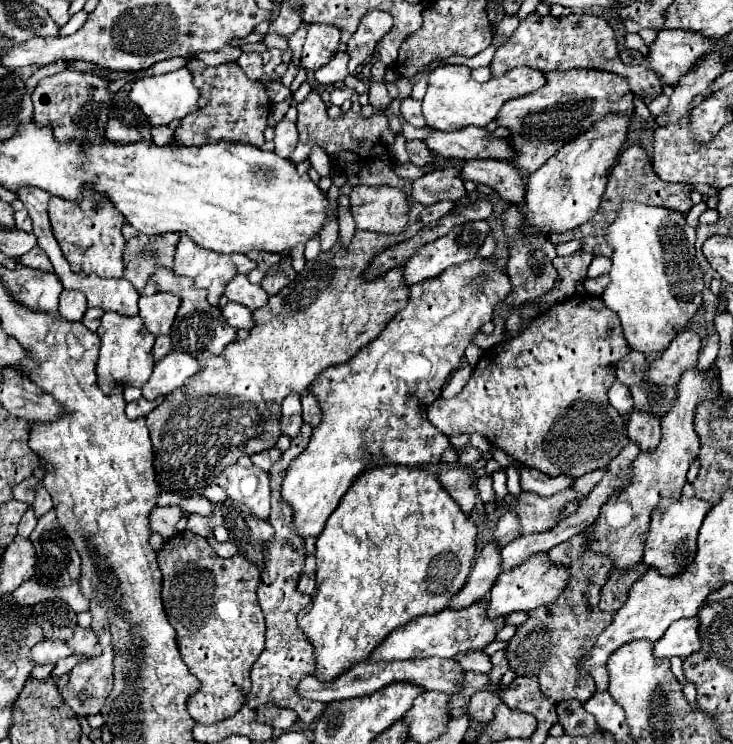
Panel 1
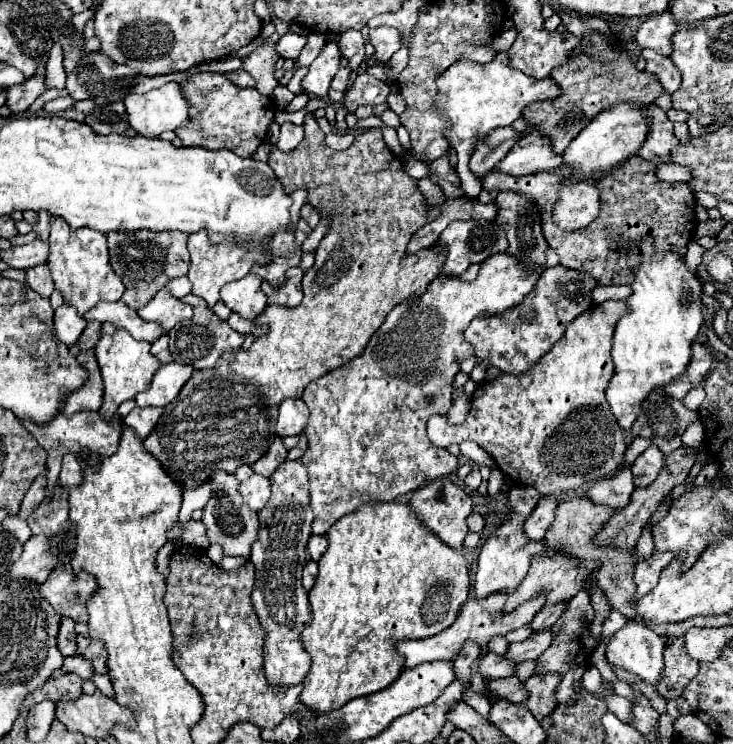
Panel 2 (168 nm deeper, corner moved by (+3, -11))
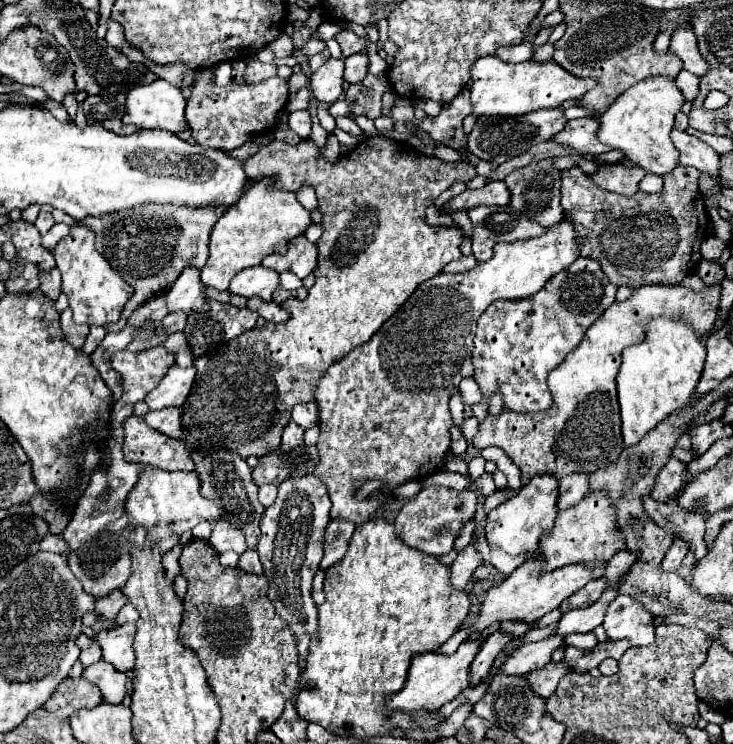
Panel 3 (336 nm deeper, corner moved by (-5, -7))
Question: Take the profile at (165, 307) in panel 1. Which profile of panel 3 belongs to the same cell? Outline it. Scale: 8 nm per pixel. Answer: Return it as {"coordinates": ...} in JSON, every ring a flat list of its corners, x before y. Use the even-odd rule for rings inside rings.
{"coordinates":[[185,267,175,285,167,293,167,309,169,311,205,311,207,297,203,293,205,285,199,279,199,269]]}

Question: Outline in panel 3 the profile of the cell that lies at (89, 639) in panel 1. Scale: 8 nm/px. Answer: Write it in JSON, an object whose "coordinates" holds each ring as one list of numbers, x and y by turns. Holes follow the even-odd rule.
{"coordinates":[[125,623,113,627,111,631,99,631,97,635,97,641,103,649,103,659,121,673,127,673,135,667,133,631,137,631,135,623]]}

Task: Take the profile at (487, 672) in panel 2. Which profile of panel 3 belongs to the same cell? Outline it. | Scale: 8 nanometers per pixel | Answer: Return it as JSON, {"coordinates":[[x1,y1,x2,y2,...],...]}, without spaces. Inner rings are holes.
{"coordinates":[[553,635,537,643,525,643,511,657,507,657,501,671,509,675,527,675,529,671,545,667,551,661,551,653,563,645,565,645,565,637,561,635]]}

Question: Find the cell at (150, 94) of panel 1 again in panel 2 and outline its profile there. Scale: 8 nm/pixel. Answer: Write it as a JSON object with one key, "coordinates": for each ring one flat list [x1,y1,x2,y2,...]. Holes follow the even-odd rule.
{"coordinates":[[165,83,159,89,151,89,149,93,131,93,125,97,127,121,129,125,143,137,155,139,163,131,175,131,189,121,189,101,181,95,179,83]]}

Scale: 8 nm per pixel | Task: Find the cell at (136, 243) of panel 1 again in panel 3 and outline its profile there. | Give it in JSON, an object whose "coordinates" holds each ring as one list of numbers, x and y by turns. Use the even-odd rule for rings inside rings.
{"coordinates":[[145,203,145,207,115,211,113,215,101,215,101,219,81,221,81,225,93,229,97,251,101,251,111,267,117,269,135,289,119,323,107,327,107,331,121,331,133,309,155,295,167,293,185,267,201,269,205,265,209,257,209,235,219,219,215,209,221,207,171,207,161,203]]}

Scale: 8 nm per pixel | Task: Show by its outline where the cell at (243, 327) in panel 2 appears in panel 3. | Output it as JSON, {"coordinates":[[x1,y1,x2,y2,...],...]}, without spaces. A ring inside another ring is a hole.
{"coordinates":[[251,297,251,299,247,301,247,307,249,307,251,311,257,311,261,317,265,317,267,321,273,321,273,323,283,323,283,321,289,319,289,313,287,313,281,305,273,303,273,301,265,303,263,299]]}

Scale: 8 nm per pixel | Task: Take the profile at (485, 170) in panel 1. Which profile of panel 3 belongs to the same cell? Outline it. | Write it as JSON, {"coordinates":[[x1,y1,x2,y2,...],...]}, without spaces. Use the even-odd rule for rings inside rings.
{"coordinates":[[679,165,673,173,665,175,663,181,665,181,663,191,657,195,639,191,633,197,625,197,603,191,577,167,563,171,561,205,565,217,573,221,577,235,581,235,579,253,581,257,597,261,603,273,617,287,629,285,637,289,645,283,681,283,687,275,691,275,697,269,697,263,701,261,699,245,707,237,709,215,705,209,705,197,699,191,699,171,695,171,695,167]]}

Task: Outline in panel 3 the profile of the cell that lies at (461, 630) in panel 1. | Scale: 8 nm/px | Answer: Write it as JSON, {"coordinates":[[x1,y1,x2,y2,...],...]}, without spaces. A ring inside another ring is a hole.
{"coordinates":[[531,559,525,561,519,569,515,569,503,583,499,583,497,587,487,591,487,597,481,605,481,611,477,615,477,623,471,627,463,627,461,631,457,631,443,647,439,647,437,651,441,653,455,653,457,647,461,645,461,641,465,641,471,631,483,631,485,627,489,627,495,621,507,621,507,619,521,619,525,623,537,621,543,615,551,613,553,609,557,609,561,605,561,601,565,601,567,597,571,597,577,589,585,587,585,583,603,577,605,575,605,567,607,563,597,563,597,567,561,567,561,571,541,571,541,559]]}

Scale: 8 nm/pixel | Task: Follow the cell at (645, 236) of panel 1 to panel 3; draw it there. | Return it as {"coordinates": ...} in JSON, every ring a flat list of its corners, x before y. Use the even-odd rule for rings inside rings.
{"coordinates":[[655,317,649,321,649,333,643,345,631,345,623,351,623,363,617,375,617,393,621,405,621,431,627,447,637,445,651,427,657,427,673,411,685,407,697,387,705,363,705,347,697,341,685,321]]}

